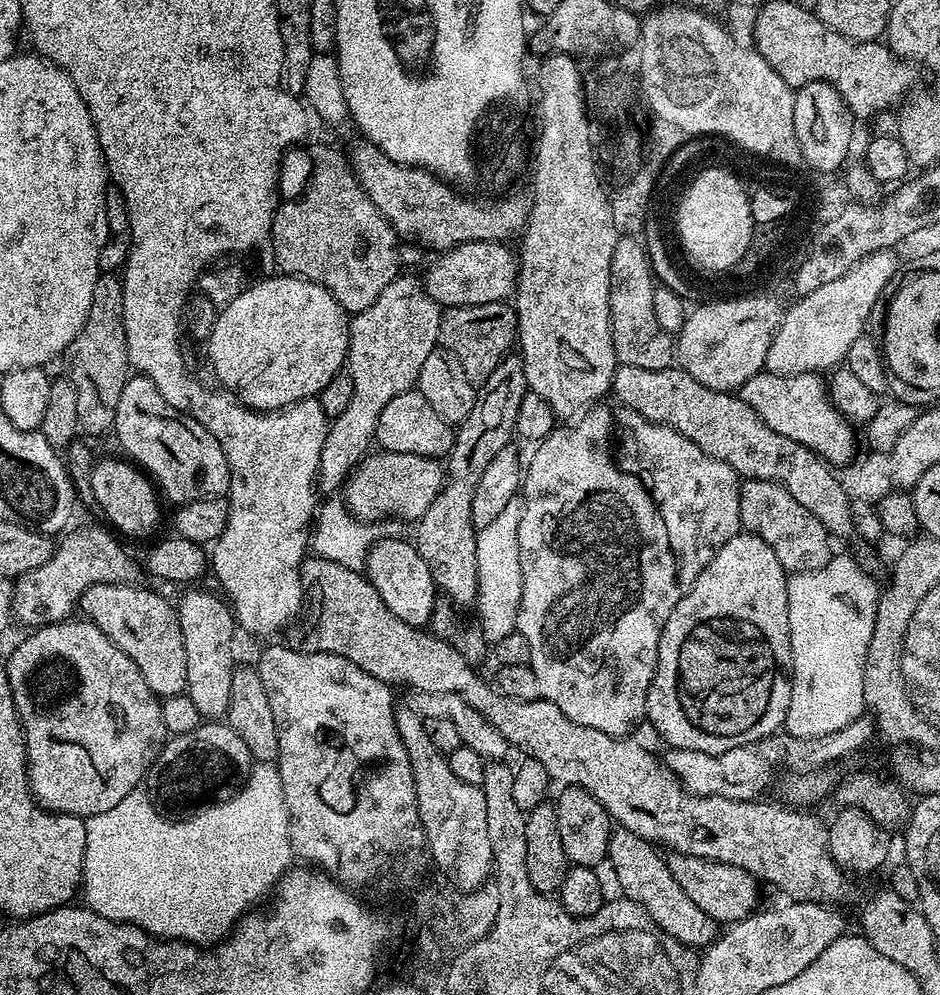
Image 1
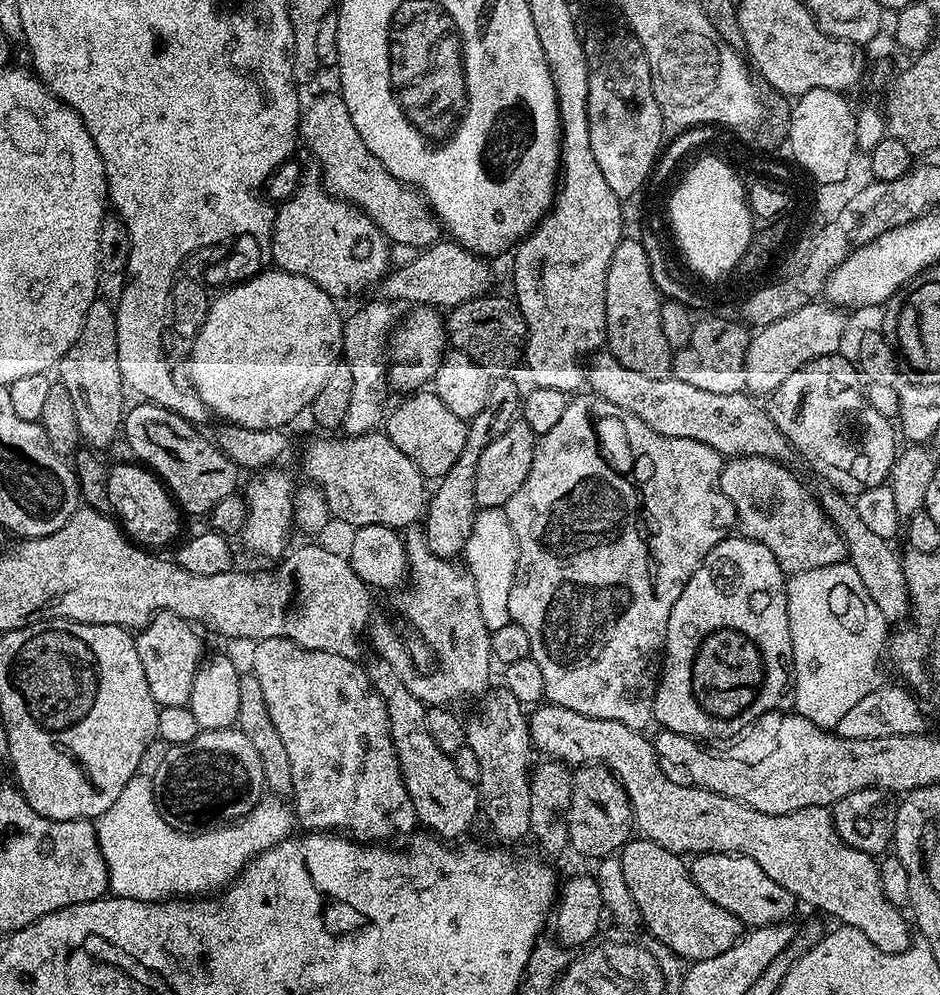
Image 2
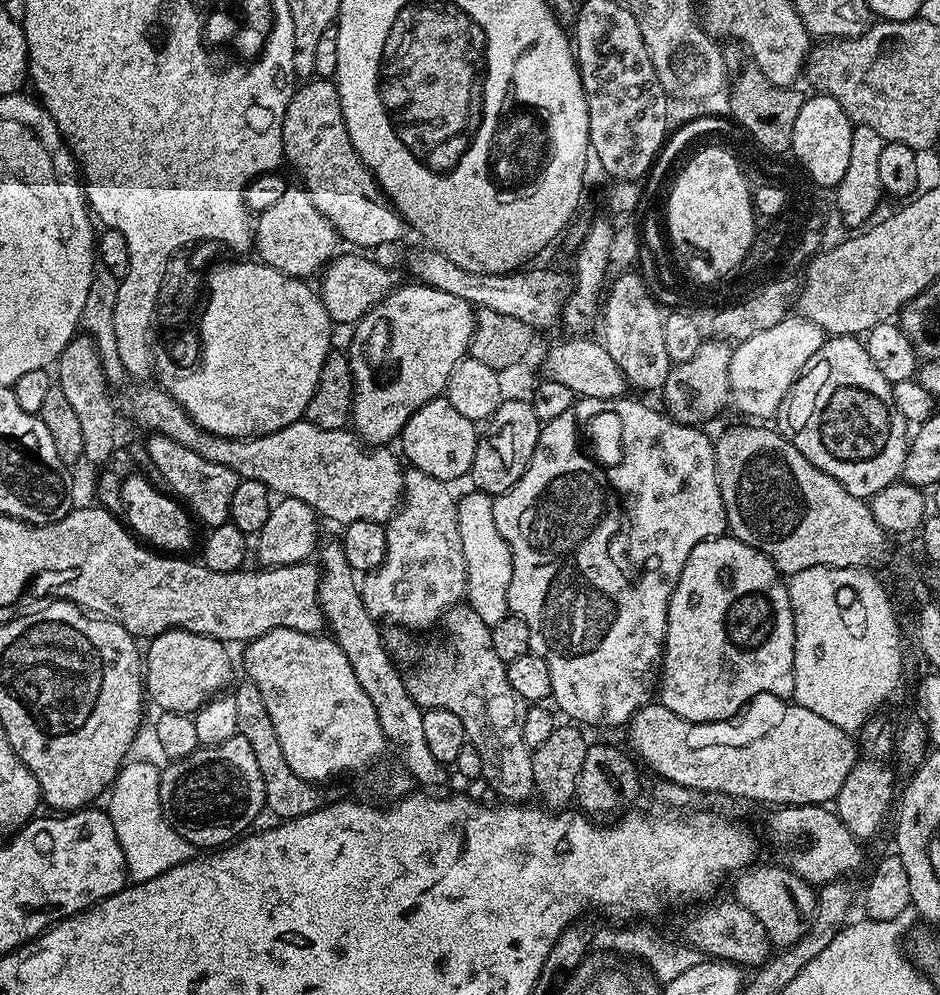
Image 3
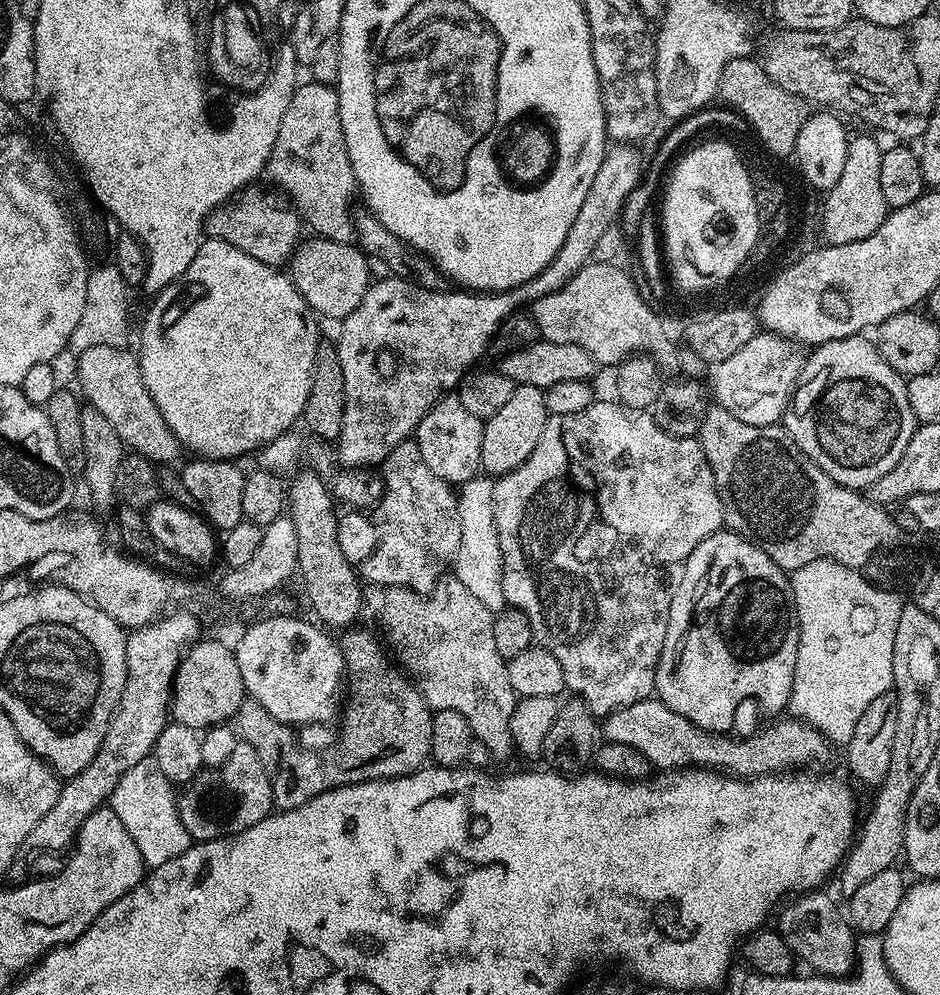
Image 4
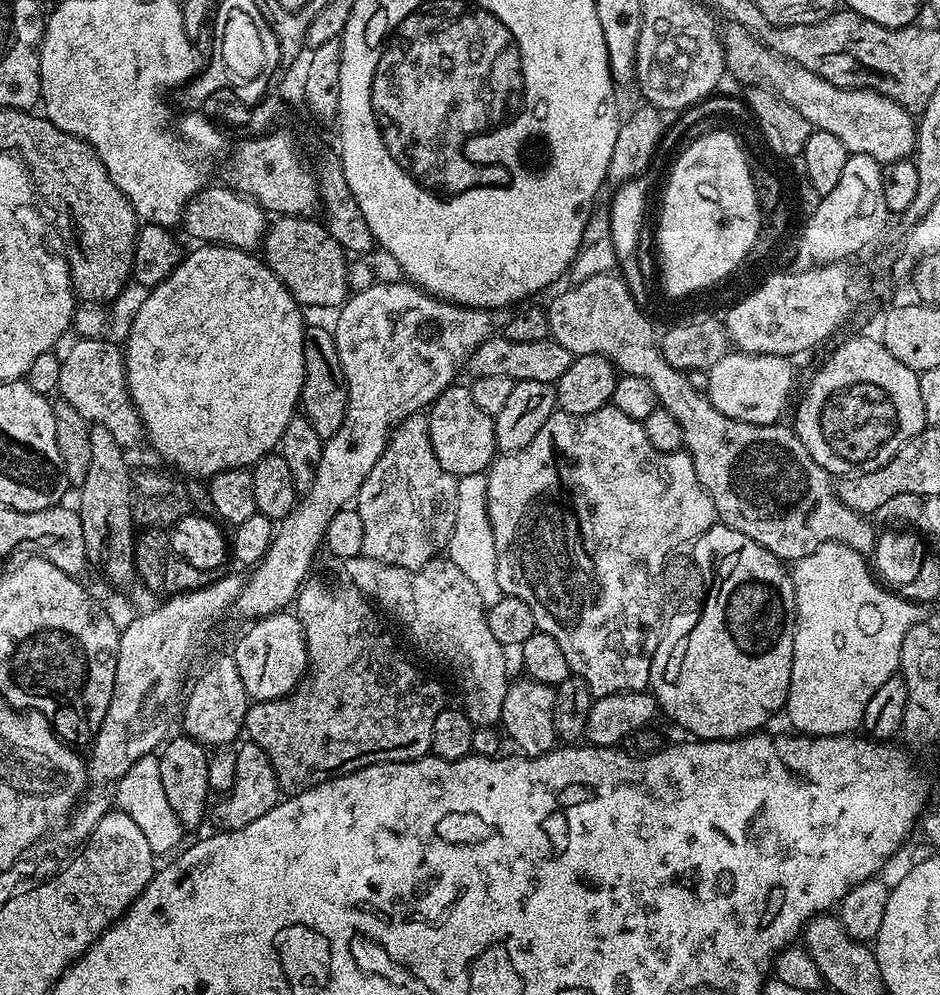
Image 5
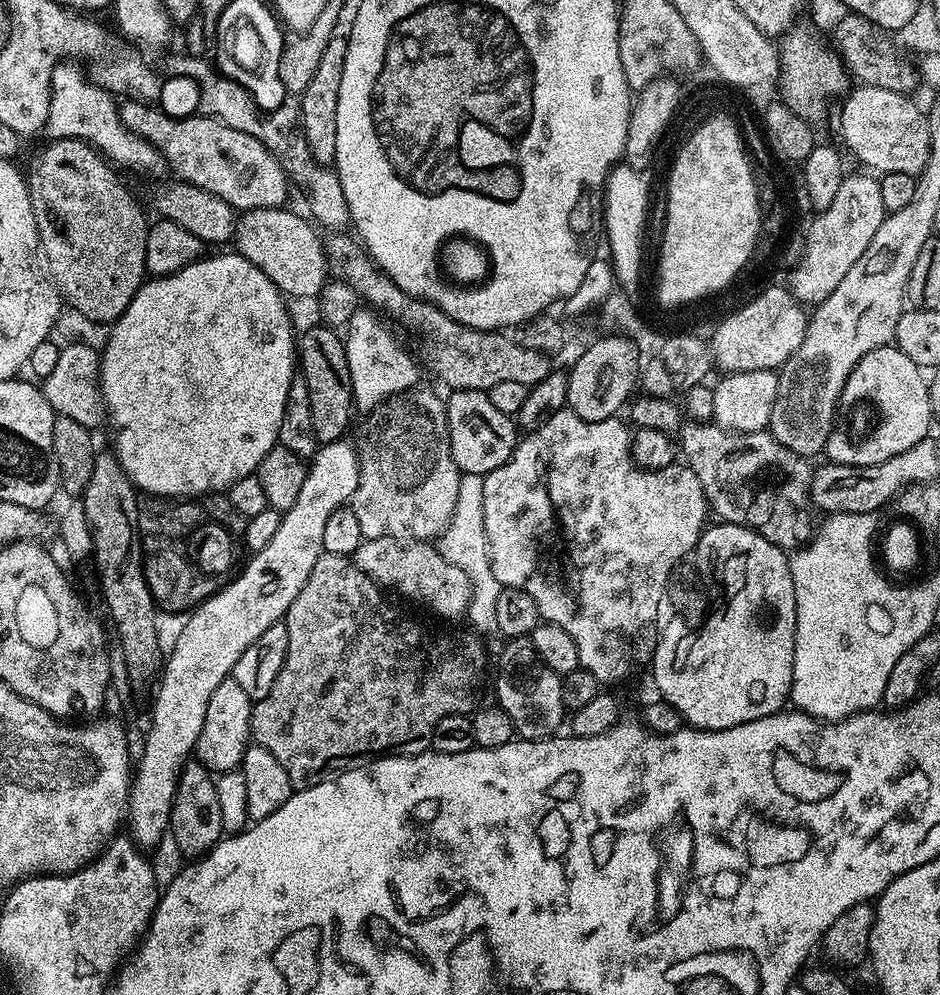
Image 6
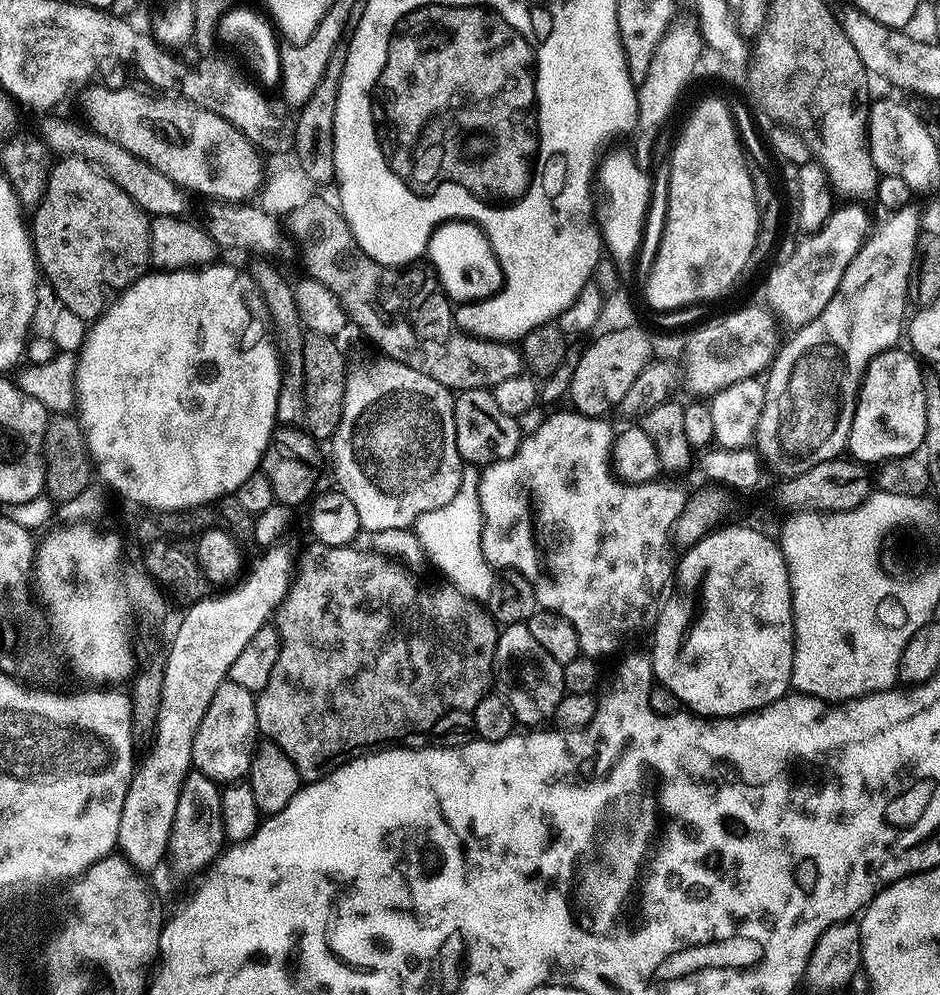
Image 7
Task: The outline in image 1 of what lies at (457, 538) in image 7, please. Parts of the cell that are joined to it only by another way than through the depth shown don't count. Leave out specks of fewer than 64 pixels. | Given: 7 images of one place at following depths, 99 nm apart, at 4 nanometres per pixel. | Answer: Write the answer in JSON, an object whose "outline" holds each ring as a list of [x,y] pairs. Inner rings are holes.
{"outline":[[[519,499],[511,500],[490,522],[490,526],[479,529],[476,537],[476,553],[478,554],[478,582],[480,594],[480,628],[485,641],[494,646],[506,634],[517,631],[516,615],[520,609],[522,598],[522,562],[518,550],[518,526],[522,522],[522,504]]]}

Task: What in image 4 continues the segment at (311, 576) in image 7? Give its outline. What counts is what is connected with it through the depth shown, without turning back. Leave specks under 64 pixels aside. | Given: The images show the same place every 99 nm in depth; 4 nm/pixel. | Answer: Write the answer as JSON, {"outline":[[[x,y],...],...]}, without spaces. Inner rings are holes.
{"outline":[[[356,626],[345,631],[341,635],[344,637],[339,637],[338,640],[340,653],[344,656],[346,692],[348,688],[352,701],[349,704],[347,701],[343,705],[342,715],[338,720],[340,737],[337,738],[333,748],[328,748],[317,756],[304,756],[295,764],[292,759],[296,756],[296,736],[289,725],[278,722],[269,714],[266,706],[251,698],[244,699],[242,706],[236,711],[234,727],[239,739],[245,744],[254,746],[254,750],[258,750],[258,758],[262,758],[262,766],[272,783],[272,803],[277,809],[297,808],[318,794],[329,792],[332,788],[344,788],[347,784],[361,784],[367,780],[389,780],[395,776],[411,776],[419,768],[425,767],[426,761],[432,755],[430,726],[433,709],[429,708],[427,702],[421,698],[413,681],[390,659],[377,633],[367,632],[360,627]]]}

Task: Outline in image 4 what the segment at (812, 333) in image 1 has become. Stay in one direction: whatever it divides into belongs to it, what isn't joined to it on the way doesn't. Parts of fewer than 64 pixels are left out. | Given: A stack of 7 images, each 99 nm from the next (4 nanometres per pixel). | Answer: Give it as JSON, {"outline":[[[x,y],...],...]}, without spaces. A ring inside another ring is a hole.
{"outline":[[[757,331],[756,336],[742,346],[742,350],[734,350],[730,358],[711,369],[711,395],[713,392],[715,403],[734,414],[738,422],[746,422],[750,426],[779,425],[801,379],[805,359],[805,349],[796,341],[775,336],[773,332]]]}

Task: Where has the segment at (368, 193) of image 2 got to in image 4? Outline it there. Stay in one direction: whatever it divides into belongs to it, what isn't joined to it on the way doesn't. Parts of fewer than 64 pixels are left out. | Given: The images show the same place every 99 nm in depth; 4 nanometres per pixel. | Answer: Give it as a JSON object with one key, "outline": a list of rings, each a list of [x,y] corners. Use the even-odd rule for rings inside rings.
{"outline":[[[301,83],[297,87],[294,98],[282,118],[282,126],[278,126],[278,138],[268,159],[266,176],[269,176],[293,200],[291,203],[301,221],[307,227],[309,224],[316,231],[313,233],[317,237],[351,244],[356,239],[356,221],[354,209],[352,210],[352,199],[357,199],[358,189],[350,162],[350,154],[346,150],[346,138],[342,134],[338,94],[333,85],[307,83]]]}

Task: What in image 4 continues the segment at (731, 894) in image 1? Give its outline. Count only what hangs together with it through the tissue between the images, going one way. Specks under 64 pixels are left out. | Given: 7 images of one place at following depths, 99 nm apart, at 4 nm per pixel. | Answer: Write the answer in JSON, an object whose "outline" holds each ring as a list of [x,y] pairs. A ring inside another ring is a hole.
{"outline":[[[812,890],[807,894],[797,895],[789,899],[779,912],[778,931],[783,936],[786,946],[790,946],[797,961],[805,960],[812,967],[809,969],[813,973],[822,976],[846,976],[857,967],[857,933],[842,911],[841,905],[839,908],[824,890]]]}

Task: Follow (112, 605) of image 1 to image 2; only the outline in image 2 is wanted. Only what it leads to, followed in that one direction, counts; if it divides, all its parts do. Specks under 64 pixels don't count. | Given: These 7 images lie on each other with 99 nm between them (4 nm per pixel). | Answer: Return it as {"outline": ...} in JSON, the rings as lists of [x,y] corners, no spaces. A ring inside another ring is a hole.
{"outline":[[[157,612],[145,628],[135,633],[138,658],[142,658],[142,670],[146,670],[146,686],[150,686],[150,694],[160,708],[188,703],[190,686],[194,686],[196,671],[202,663],[200,636],[195,630],[189,621],[178,614]]]}

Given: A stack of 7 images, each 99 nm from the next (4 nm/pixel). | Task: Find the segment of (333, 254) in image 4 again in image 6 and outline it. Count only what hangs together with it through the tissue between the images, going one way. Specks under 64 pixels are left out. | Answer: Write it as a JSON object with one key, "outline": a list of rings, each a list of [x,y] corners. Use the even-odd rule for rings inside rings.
{"outline":[[[287,207],[279,208],[249,208],[236,221],[234,233],[234,248],[240,255],[245,256],[270,282],[274,282],[276,289],[285,297],[312,296],[319,297],[320,291],[330,279],[328,271],[328,255],[324,252],[325,241],[315,232],[313,225],[303,220],[296,212],[287,212]]]}

